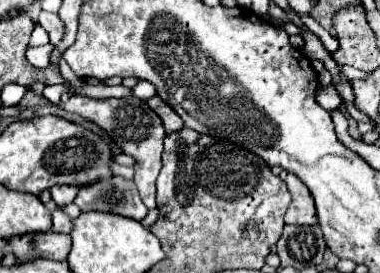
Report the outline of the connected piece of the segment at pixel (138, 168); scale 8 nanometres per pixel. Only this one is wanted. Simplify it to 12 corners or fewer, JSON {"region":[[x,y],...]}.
{"region":[[137,96],[59,104],[109,132],[135,158],[135,186],[155,208],[165,130]]}

